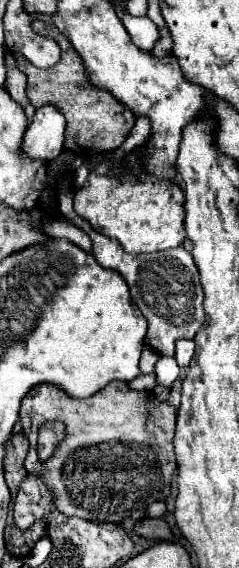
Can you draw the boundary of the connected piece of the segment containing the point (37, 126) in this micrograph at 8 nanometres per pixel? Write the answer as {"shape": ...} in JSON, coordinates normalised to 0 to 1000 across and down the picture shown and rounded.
{"shape":[[[184,185],[184,192],[151,192],[142,213],[100,234],[92,266],[126,280],[218,283],[259,269],[259,248],[268,206],[251,206],[251,199],[234,199],[234,192],[218,192],[209,185]]]}

